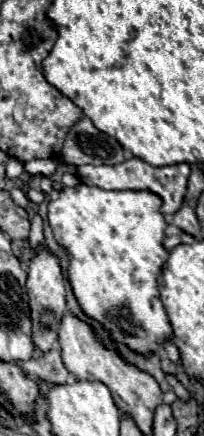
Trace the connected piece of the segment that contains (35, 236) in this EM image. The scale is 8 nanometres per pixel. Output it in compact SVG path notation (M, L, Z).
M34 214L34 218L32 218L32 230L30 230L28 240L30 240L30 246L32 246L34 250L44 242L44 234L42 234L42 218L40 218L40 214Z

